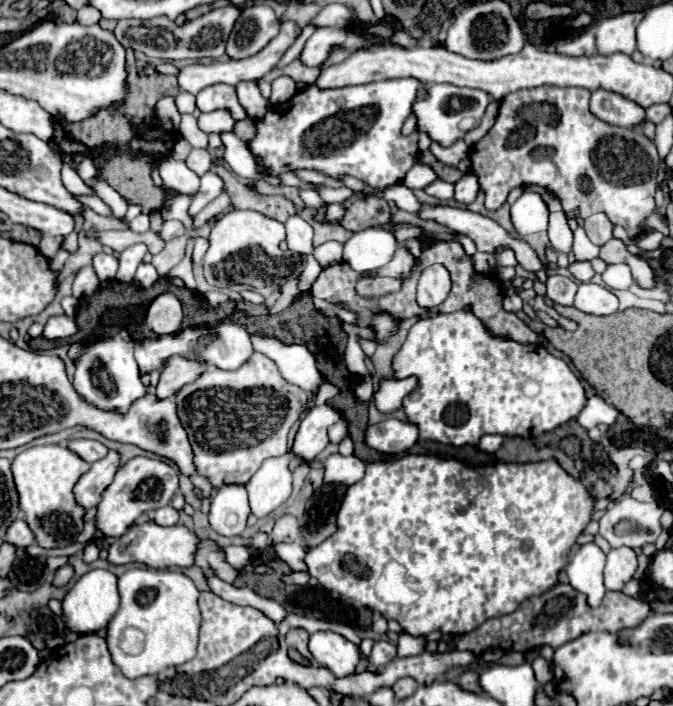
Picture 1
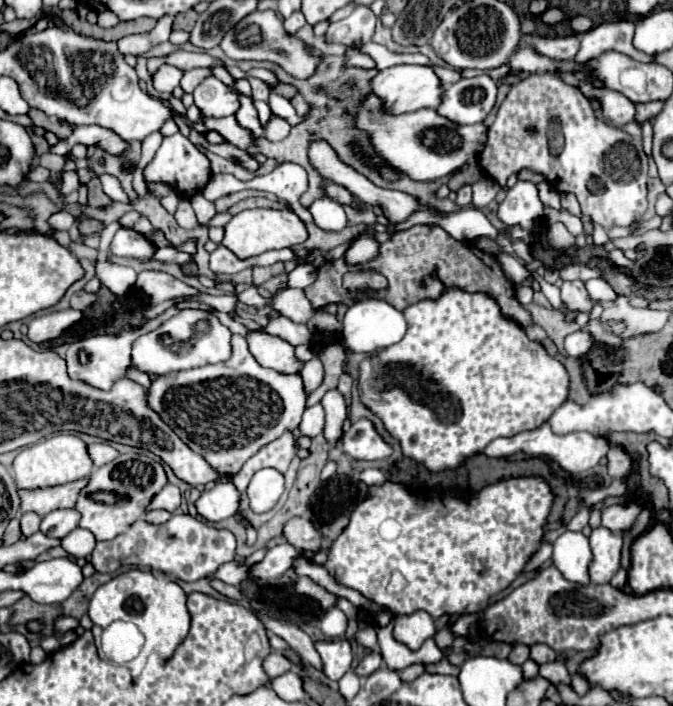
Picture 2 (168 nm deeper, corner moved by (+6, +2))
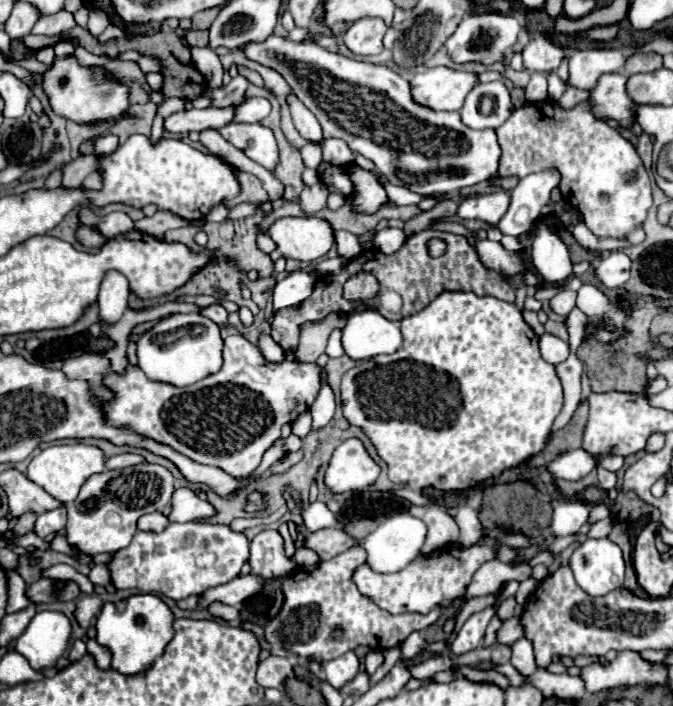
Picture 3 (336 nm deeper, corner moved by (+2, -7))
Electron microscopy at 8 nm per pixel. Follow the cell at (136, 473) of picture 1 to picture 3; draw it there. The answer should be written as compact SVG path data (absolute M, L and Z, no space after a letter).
M138 464L122 470L94 474L90 480L86 480L78 498L68 504L66 540L74 550L90 556L126 548L136 534L136 520L142 514L162 510L166 504L170 504L172 492L172 474L164 466L156 464Z

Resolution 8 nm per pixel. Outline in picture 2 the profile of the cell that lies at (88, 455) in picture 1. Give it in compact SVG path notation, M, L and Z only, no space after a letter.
M92 443L92 445L88 445L88 455L90 455L94 467L102 467L102 465L114 461L118 457L118 451L114 447L110 447L108 443Z

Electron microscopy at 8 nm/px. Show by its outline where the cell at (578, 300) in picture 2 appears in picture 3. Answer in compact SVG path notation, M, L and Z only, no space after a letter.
M568 288L550 298L550 308L558 316L568 316L574 306L576 306L576 292L572 292Z

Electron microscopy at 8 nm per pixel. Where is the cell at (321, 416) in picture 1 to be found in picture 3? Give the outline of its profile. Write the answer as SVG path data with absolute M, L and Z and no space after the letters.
M326 382L322 384L314 404L310 406L310 412L312 412L312 420L314 420L312 422L314 430L326 426L332 420L332 416L334 416L334 392Z

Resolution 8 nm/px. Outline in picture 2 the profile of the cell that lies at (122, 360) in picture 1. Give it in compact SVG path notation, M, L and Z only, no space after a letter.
M124 331L120 335L96 335L96 337L88 337L72 343L66 353L68 375L96 389L110 391L118 379L126 377L126 369L130 367L130 347L140 333L142 331Z

